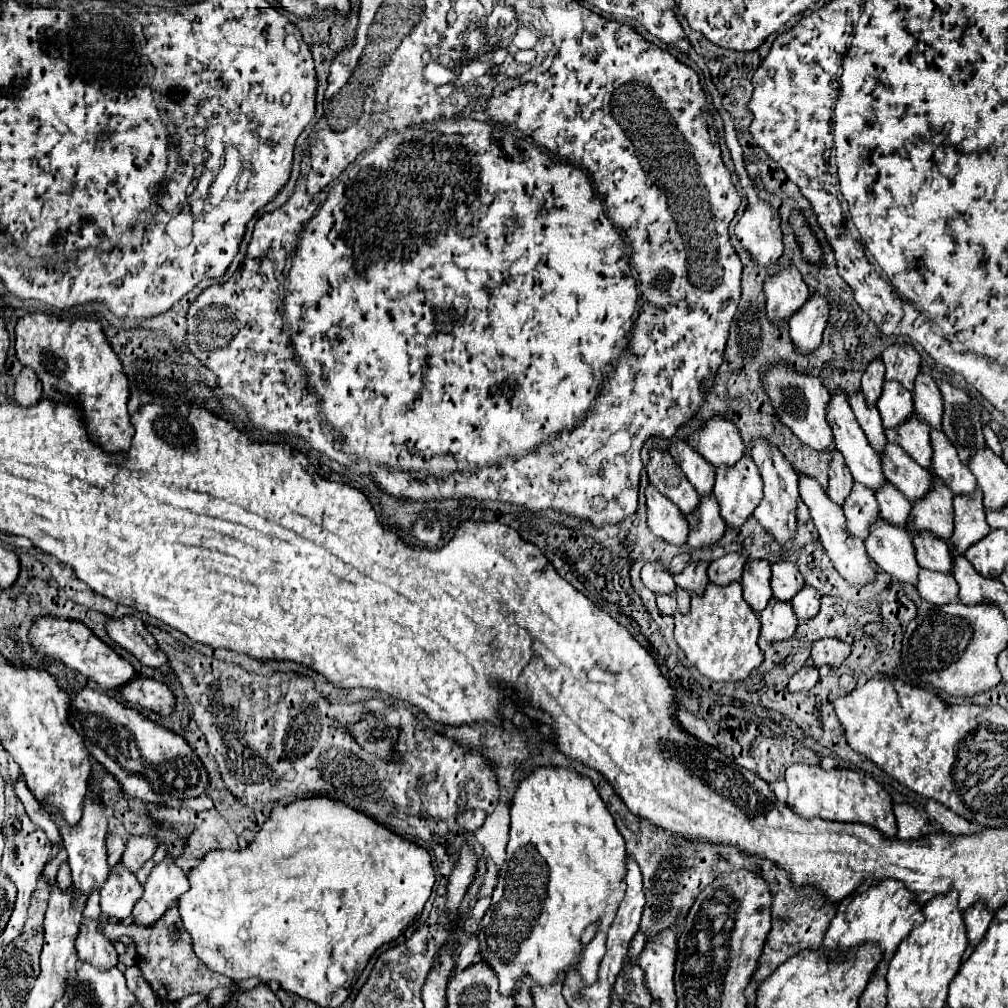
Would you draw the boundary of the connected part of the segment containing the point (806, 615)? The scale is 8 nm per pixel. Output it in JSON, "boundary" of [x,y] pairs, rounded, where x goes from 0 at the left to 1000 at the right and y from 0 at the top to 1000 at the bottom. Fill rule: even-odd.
{"boundary":[[[797,581],[785,595],[787,599],[787,607],[793,615],[803,615],[811,611],[811,605],[814,601],[814,589],[811,589],[811,585],[807,585],[805,581]]]}

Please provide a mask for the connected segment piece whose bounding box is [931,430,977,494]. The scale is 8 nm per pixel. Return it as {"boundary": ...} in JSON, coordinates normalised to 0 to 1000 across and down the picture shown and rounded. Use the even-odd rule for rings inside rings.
{"boundary":[[[924,427],[924,440],[926,440],[926,462],[924,466],[945,486],[945,490],[963,490],[969,480],[965,468],[959,460],[951,458],[949,446],[934,427]],[[930,462],[930,466],[928,466]]]}

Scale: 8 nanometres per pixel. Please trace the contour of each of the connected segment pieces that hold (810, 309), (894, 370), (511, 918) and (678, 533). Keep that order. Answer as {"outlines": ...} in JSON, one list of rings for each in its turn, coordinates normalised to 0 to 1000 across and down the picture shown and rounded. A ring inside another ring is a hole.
{"outlines":[[[[805,292],[801,302],[783,315],[783,331],[791,351],[801,353],[813,345],[820,315],[822,302],[814,292]]],[[[902,341],[882,343],[874,353],[880,369],[880,377],[888,377],[896,381],[900,387],[906,387],[906,377],[914,369],[914,353]]],[[[535,762],[531,764],[527,770],[523,770],[511,790],[509,790],[509,798],[507,798],[507,825],[505,825],[505,837],[503,837],[503,853],[495,863],[495,875],[489,883],[489,893],[487,893],[487,901],[481,905],[475,925],[473,925],[473,933],[477,938],[477,952],[483,954],[487,958],[487,962],[493,966],[495,970],[495,982],[497,986],[511,986],[517,982],[517,976],[525,970],[531,968],[531,974],[537,978],[547,978],[549,974],[555,974],[555,968],[561,964],[568,964],[572,962],[572,966],[576,966],[578,974],[590,974],[592,972],[592,964],[594,964],[594,956],[596,950],[600,946],[600,933],[602,933],[602,921],[608,915],[608,909],[612,905],[612,899],[616,897],[616,891],[620,889],[620,833],[614,827],[614,823],[610,821],[608,810],[602,806],[598,794],[594,792],[590,780],[586,778],[584,772],[578,772],[566,764],[561,762]],[[592,917],[592,925],[588,929],[588,933],[584,937],[576,935],[576,929],[580,925],[582,919]]],[[[646,480],[642,482],[642,522],[644,526],[670,542],[682,540],[684,534],[684,520],[680,518],[680,512],[676,506],[662,496],[658,490],[654,490]]]]}

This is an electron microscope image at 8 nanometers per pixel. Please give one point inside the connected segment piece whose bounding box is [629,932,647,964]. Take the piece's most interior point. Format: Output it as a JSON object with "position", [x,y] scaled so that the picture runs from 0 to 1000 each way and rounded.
{"position":[634,934]}

